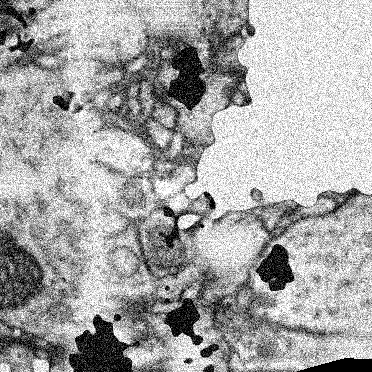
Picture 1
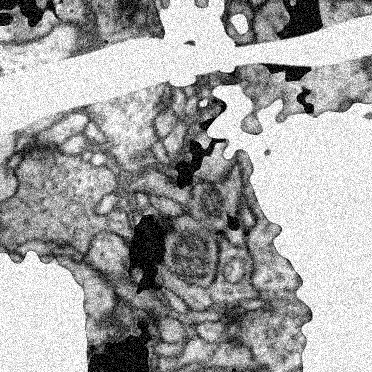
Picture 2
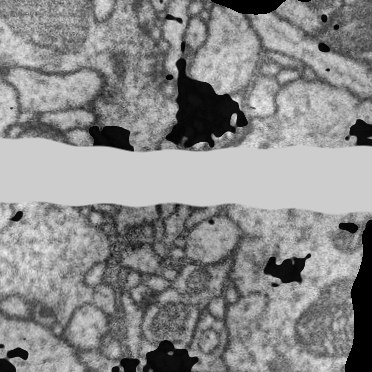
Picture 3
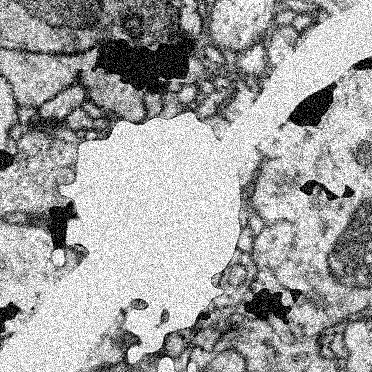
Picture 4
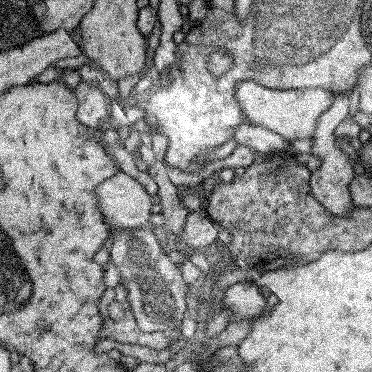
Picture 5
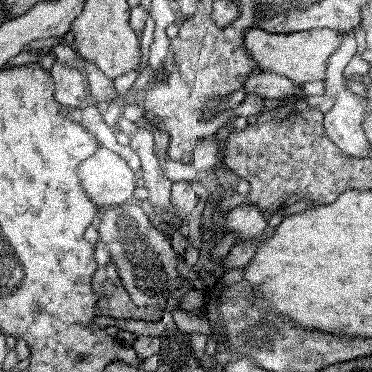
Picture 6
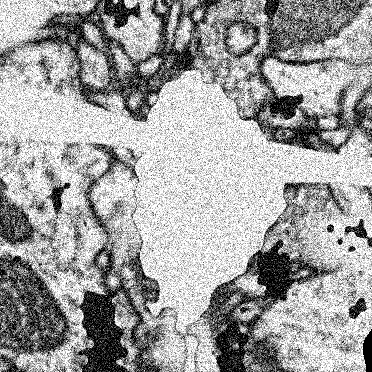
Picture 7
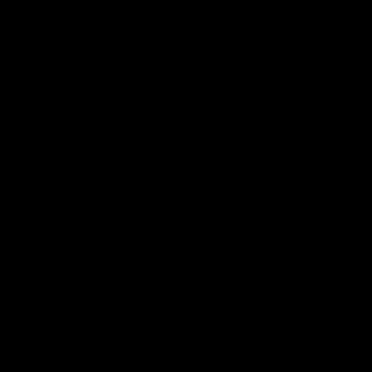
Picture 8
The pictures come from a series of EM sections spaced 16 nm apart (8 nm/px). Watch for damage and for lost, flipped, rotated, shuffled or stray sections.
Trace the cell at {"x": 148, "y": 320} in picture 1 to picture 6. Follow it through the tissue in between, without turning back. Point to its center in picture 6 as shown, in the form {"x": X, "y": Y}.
{"x": 146, "y": 347}

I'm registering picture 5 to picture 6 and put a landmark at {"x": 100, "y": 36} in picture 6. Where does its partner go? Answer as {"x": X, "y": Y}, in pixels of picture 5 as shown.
{"x": 107, "y": 36}

